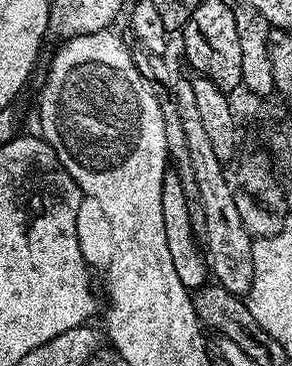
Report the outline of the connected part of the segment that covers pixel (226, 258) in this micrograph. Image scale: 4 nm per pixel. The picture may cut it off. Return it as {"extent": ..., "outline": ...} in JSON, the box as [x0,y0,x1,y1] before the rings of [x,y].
{"extent":[172,78,254,296],"outline":[[[183,78],[175,84],[172,92],[176,105],[179,106],[179,118],[183,122],[186,133],[187,150],[190,151],[191,170],[194,171],[195,182],[198,183],[199,196],[203,203],[203,214],[206,215],[203,244],[209,261],[210,275],[221,288],[238,296],[246,295],[254,280],[253,241],[247,232],[234,198],[234,187],[225,176],[223,162],[217,159],[215,150],[204,132],[200,121],[199,110],[196,109],[195,94],[192,93],[190,79]]]}

